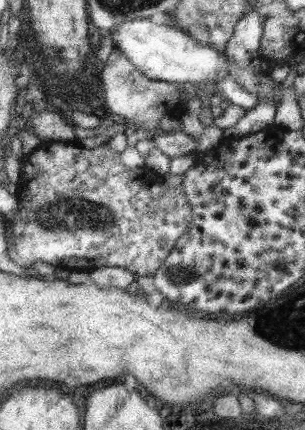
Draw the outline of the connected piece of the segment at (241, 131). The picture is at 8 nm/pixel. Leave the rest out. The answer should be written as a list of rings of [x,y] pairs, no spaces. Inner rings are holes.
[[[265,97],[253,108],[246,110],[243,116],[237,120],[237,124],[232,128],[223,129],[224,137],[243,137],[260,132],[273,124],[273,115],[277,104],[273,104]]]

